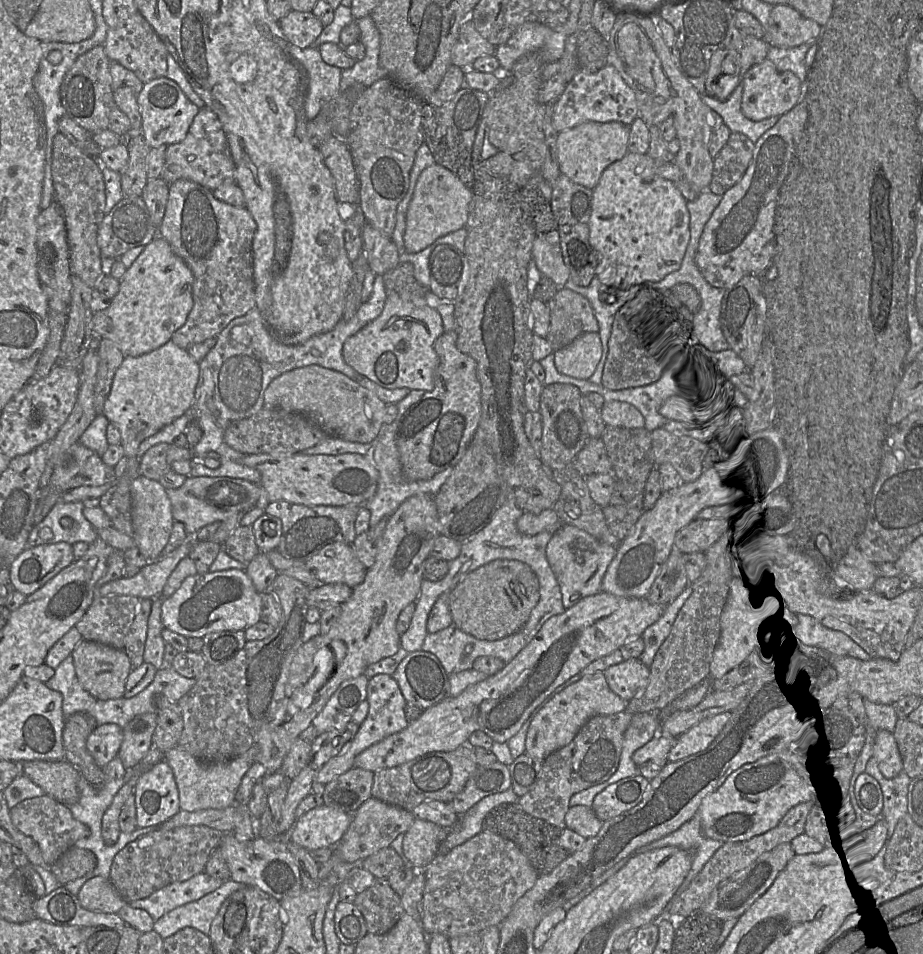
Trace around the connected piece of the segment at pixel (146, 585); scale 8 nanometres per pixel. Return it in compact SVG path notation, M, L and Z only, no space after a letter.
M190 538L165 557L160 555L156 562L149 562L140 568L135 576L108 582L101 588L100 595L132 595L139 599L162 599L162 592L170 574L182 559L189 556L193 542Z

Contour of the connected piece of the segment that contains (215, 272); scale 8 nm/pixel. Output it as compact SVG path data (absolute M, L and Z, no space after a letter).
M186 179L169 185L168 203L158 235L169 243L194 275L193 308L186 323L172 337L178 347L187 350L194 344L217 337L232 320L256 307L252 249L256 228L252 215L245 207L235 207L218 200L211 190L202 185Z

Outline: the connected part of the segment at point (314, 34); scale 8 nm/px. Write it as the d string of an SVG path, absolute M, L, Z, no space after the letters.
M291 10L278 22L289 43L300 48L312 46L324 28L312 12Z

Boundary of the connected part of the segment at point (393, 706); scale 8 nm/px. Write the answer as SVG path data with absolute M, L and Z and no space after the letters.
M377 674L370 678L367 685L366 700L369 705L366 719L360 725L354 738L341 749L338 755L332 757L318 771L315 776L316 782L324 785L331 782L337 776L354 767L356 756L365 749L408 726L408 721L406 720L404 711L407 702L397 681L391 675Z

